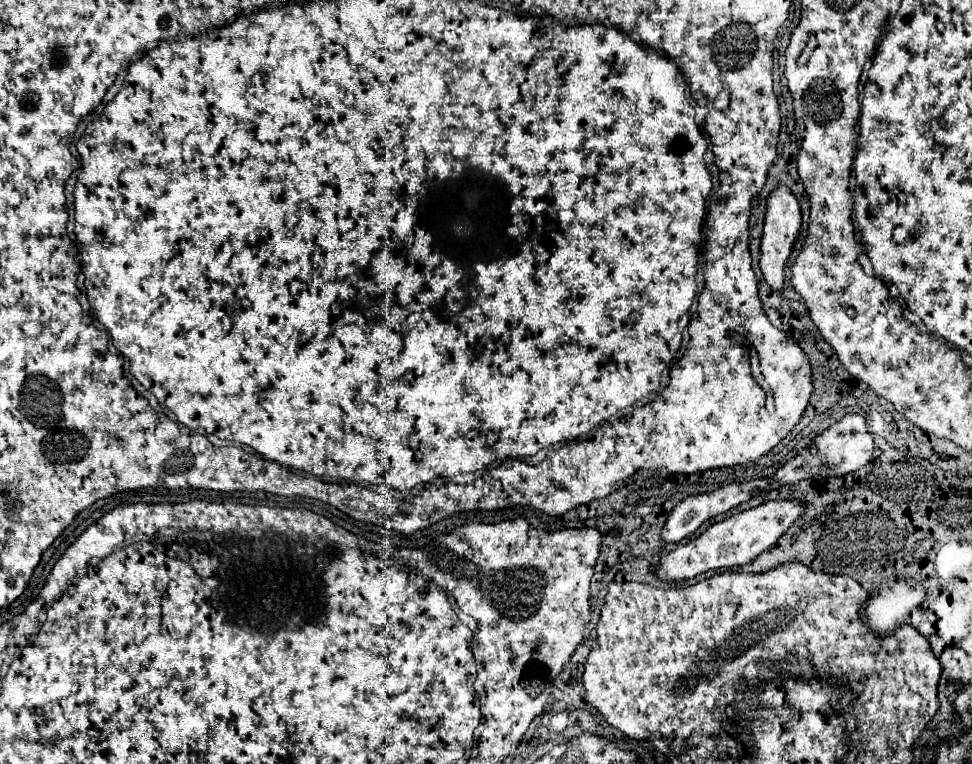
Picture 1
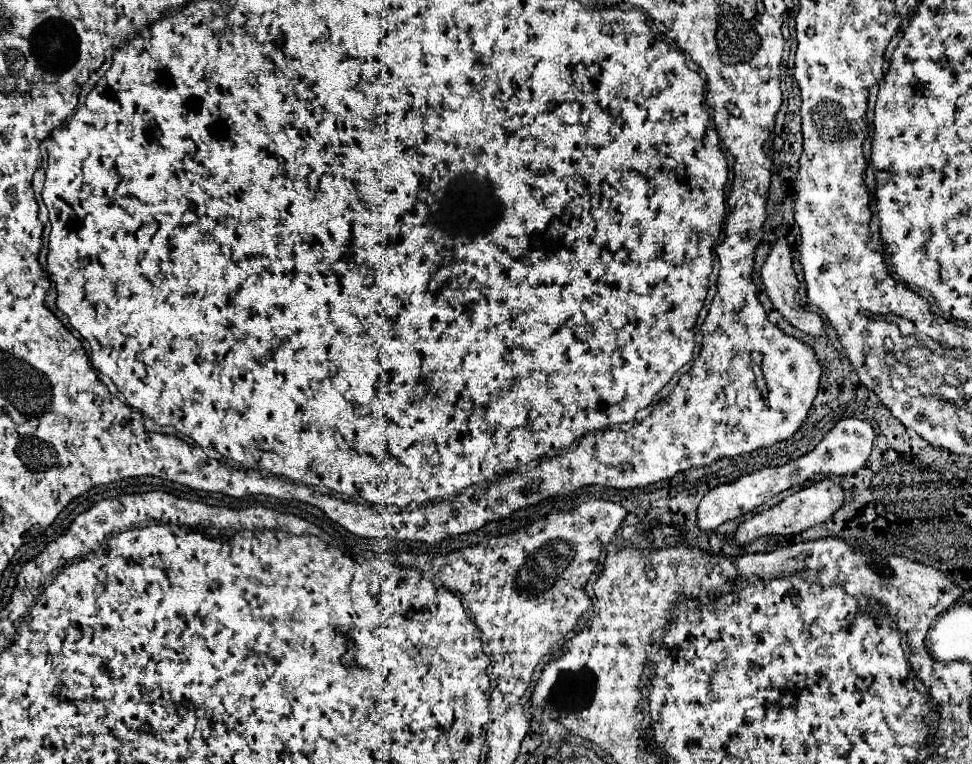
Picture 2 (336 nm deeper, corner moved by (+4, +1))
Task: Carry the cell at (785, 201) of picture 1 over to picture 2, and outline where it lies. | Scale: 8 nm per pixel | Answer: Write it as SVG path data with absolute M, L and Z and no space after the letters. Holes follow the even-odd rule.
M778 239L762 267L762 281L766 285L766 293L772 301L772 305L776 307L776 311L780 311L798 331L806 333L806 335L812 335L812 337L822 337L824 335L824 321L818 313L810 313L810 311L804 311L800 307L800 295L798 295L798 279L792 271L792 255L790 255L790 247L786 245L786 239Z

